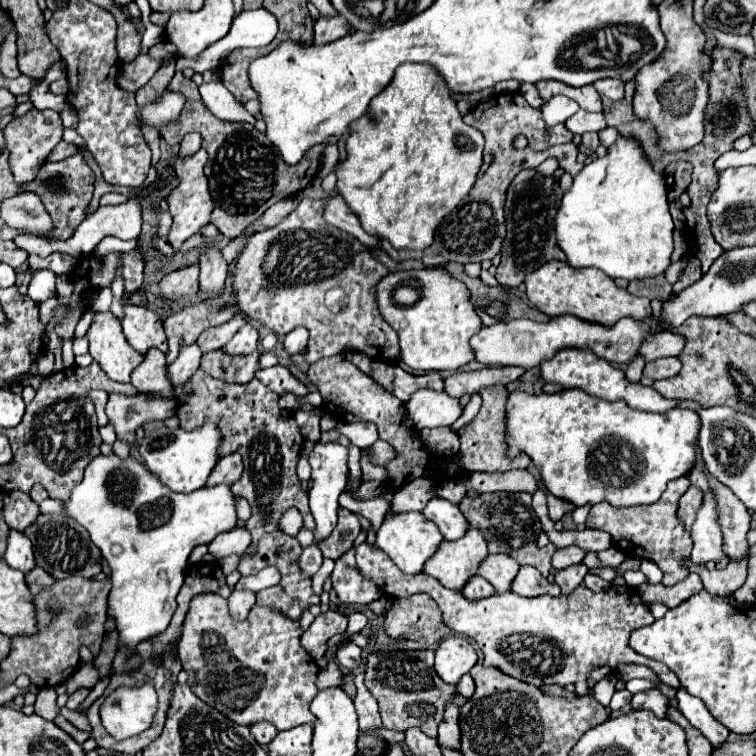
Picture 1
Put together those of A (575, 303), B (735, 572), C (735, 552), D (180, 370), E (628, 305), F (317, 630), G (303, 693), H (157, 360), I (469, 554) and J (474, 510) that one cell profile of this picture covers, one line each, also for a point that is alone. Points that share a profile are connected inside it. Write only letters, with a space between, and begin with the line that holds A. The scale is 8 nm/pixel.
A E
B
C
D
F
G
H
I
J

